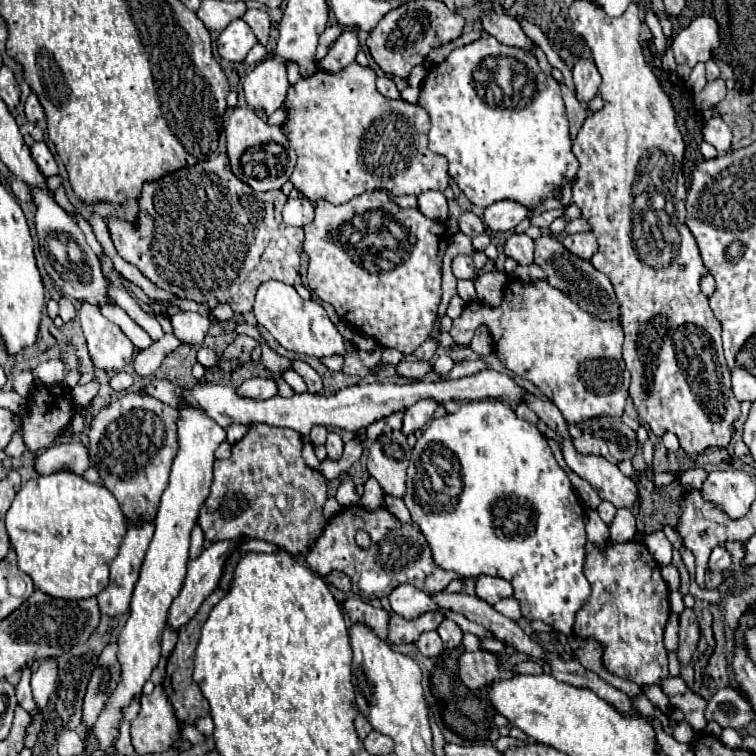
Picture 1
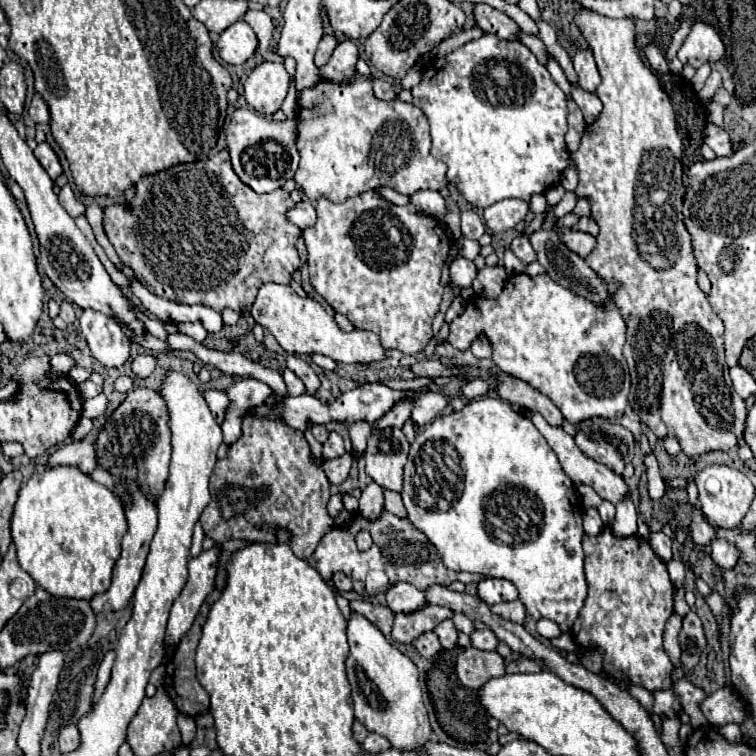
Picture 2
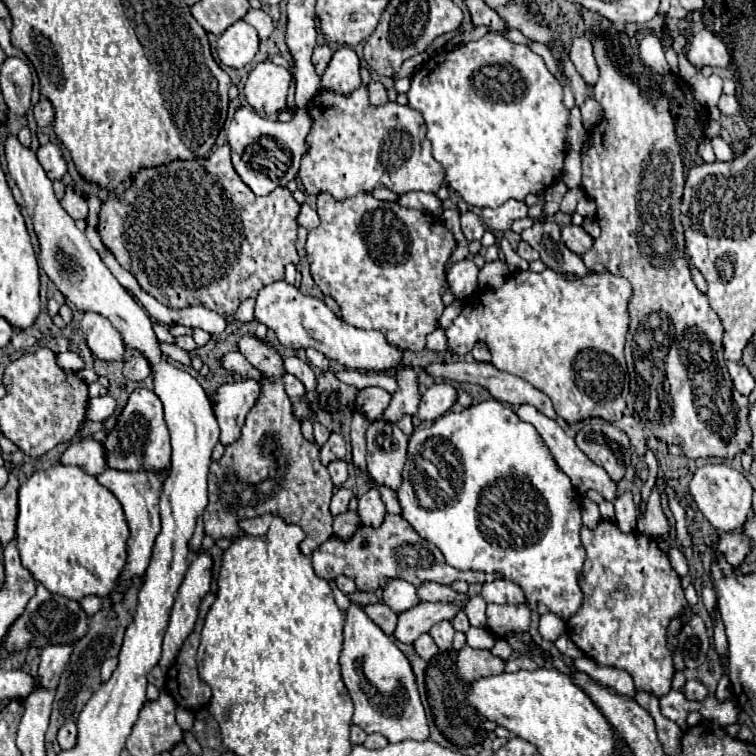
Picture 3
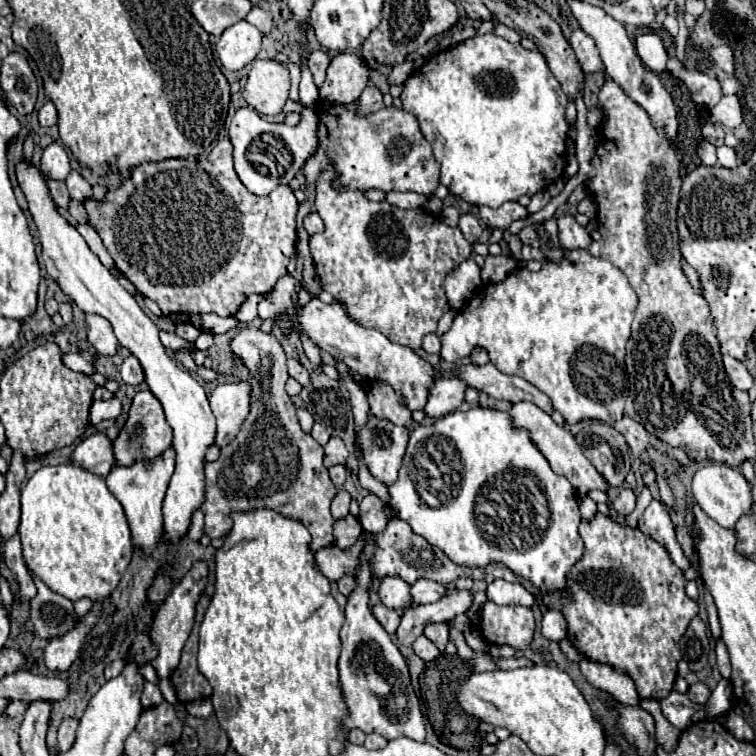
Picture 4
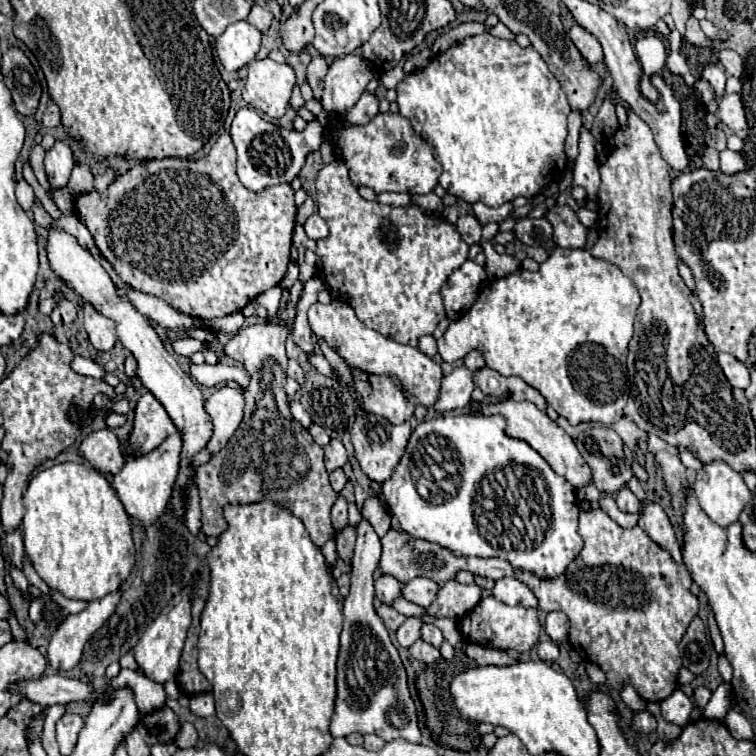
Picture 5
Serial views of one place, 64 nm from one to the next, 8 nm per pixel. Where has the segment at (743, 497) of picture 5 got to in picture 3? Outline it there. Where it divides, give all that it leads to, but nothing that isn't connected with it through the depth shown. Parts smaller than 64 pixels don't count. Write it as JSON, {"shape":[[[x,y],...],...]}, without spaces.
{"shape":[[[706,464],[696,470],[692,482],[690,482],[690,492],[696,500],[698,510],[710,520],[710,524],[718,532],[732,532],[740,528],[750,514],[750,504],[752,504],[752,486],[740,474],[738,470],[726,466],[726,464]]]}

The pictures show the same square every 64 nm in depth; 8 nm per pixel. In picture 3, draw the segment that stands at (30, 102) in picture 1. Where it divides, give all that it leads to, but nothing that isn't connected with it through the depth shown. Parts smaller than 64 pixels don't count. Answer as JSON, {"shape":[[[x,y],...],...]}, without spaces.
{"shape":[[[40,96],[40,102],[34,104],[32,112],[34,112],[34,120],[36,120],[38,126],[48,126],[48,124],[52,124],[52,120],[54,120],[52,104],[50,104],[44,96]]]}

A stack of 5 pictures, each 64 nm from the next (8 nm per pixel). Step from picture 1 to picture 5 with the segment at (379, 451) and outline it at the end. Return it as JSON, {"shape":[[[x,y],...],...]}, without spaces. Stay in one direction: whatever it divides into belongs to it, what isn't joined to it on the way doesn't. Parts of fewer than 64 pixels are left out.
{"shape":[[[372,412],[364,414],[364,416],[358,416],[354,426],[352,426],[352,444],[354,444],[354,450],[356,450],[356,458],[362,466],[362,472],[370,478],[370,480],[376,480],[376,482],[384,482],[392,476],[396,464],[400,462],[402,454],[404,454],[404,448],[408,444],[408,438],[410,438],[410,422],[404,422],[404,424],[392,424],[388,422],[386,418],[382,416],[376,416]]]}

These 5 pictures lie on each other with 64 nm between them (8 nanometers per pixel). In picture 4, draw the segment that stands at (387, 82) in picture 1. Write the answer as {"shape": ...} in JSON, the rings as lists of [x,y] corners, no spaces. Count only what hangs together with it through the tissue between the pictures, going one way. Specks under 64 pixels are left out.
{"shape":[[[366,86],[360,96],[360,114],[370,114],[384,106],[382,92],[376,86]]]}

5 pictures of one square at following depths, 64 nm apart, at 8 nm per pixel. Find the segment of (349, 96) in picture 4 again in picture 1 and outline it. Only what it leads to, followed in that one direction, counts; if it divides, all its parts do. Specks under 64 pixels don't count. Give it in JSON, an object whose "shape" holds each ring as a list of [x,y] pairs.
{"shape":[[[344,30],[338,36],[336,44],[328,50],[324,60],[318,62],[318,68],[328,70],[328,72],[338,72],[356,58],[358,50],[360,50],[360,42],[358,42],[356,32],[354,30]]]}

